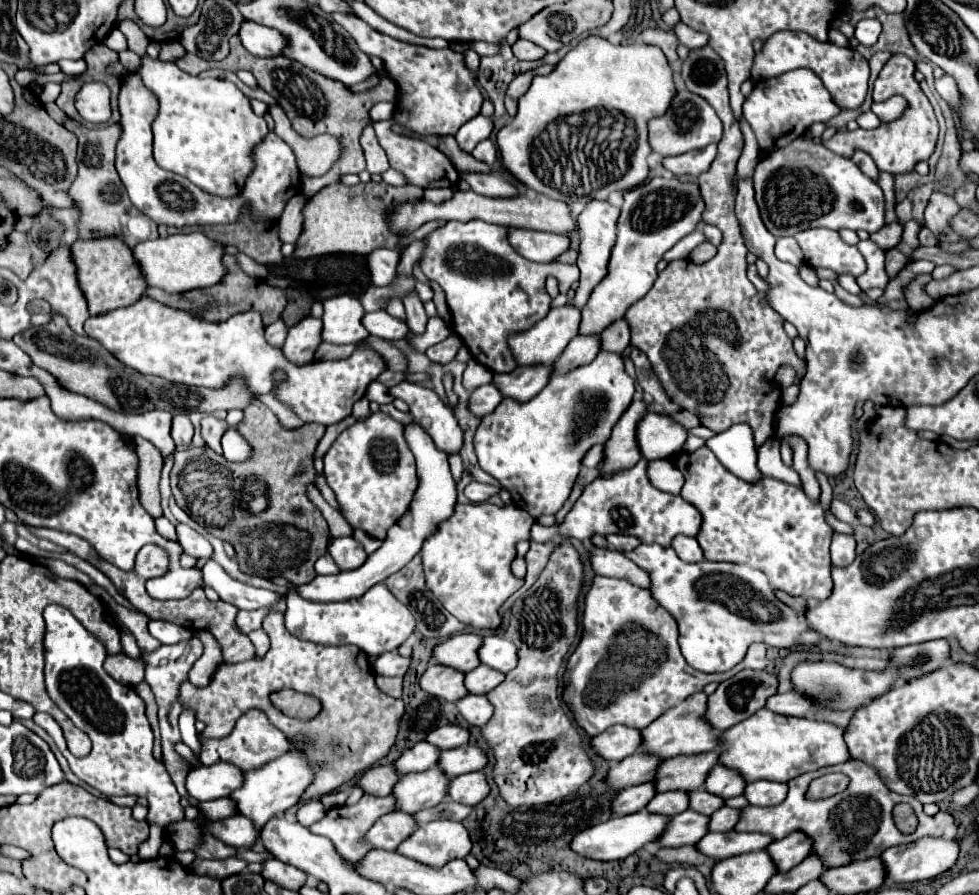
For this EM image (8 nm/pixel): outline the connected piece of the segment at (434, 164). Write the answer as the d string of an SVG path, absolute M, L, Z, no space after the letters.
M379 121L373 124L373 129L377 133L379 145L387 151L389 163L393 169L401 171L405 175L408 184L428 188L452 188L448 179L446 179L446 169L455 169L451 165L451 161L433 145L429 145L425 139L417 137L417 135L399 135L395 131L391 131L391 121Z

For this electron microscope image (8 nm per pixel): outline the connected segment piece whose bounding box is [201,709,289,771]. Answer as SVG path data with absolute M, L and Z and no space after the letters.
M249 709L245 715L241 715L235 729L231 731L231 735L227 735L223 739L211 739L211 741L201 739L201 743L203 743L203 751L201 751L203 765L215 765L215 763L225 761L243 771L263 767L265 763L281 757L289 749L287 737L275 725L271 725L267 715L259 709Z

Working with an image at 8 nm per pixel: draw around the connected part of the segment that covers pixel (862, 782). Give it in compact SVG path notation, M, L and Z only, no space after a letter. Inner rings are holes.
M849 759L849 761L839 763L839 765L823 767L819 771L803 773L803 775L795 777L793 781L789 781L787 785L789 785L789 791L787 791L787 797L781 805L775 805L775 807L747 805L747 807L743 807L739 813L737 829L739 829L739 833L765 833L765 835L771 835L775 841L781 839L783 835L801 831L813 839L811 855L819 857L827 867L841 867L841 865L849 865L855 861L879 857L879 853L883 853L883 849L913 843L921 837L945 837L955 827L953 817L949 813L937 813L933 817L925 815L923 805L919 801L915 801L915 797L891 793L879 781L875 769L871 769L867 763L855 761L855 759ZM833 771L841 771L841 773L849 775L849 779L851 779L849 787L833 797L827 797L827 799L809 799L805 795L809 783L813 779L827 775L827 773L833 773ZM897 803L909 803L913 807L913 811L919 819L915 833L903 835L895 827L895 823L891 819L891 811Z

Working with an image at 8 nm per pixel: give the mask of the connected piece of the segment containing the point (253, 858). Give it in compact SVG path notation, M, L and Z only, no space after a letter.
M248 850L238 852L237 857L248 863L263 863L263 861L270 859L272 855L270 853L255 853L254 851Z

